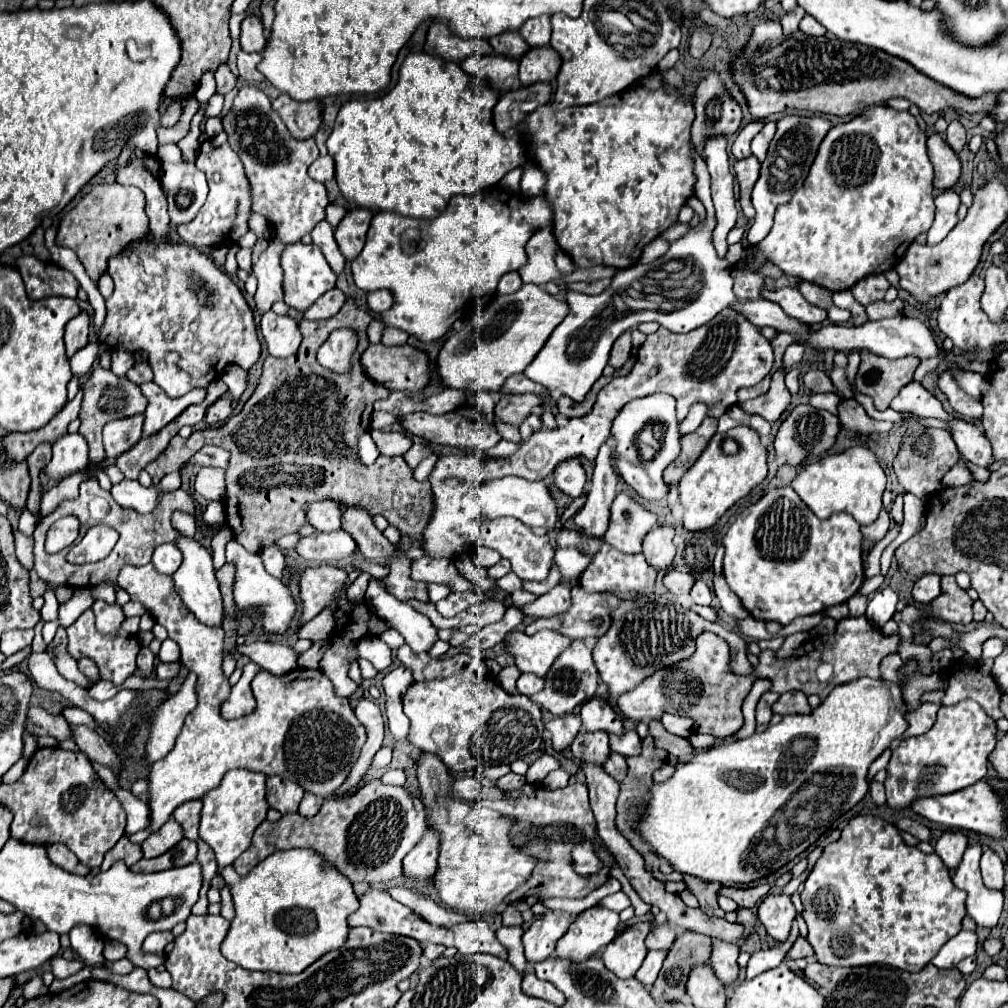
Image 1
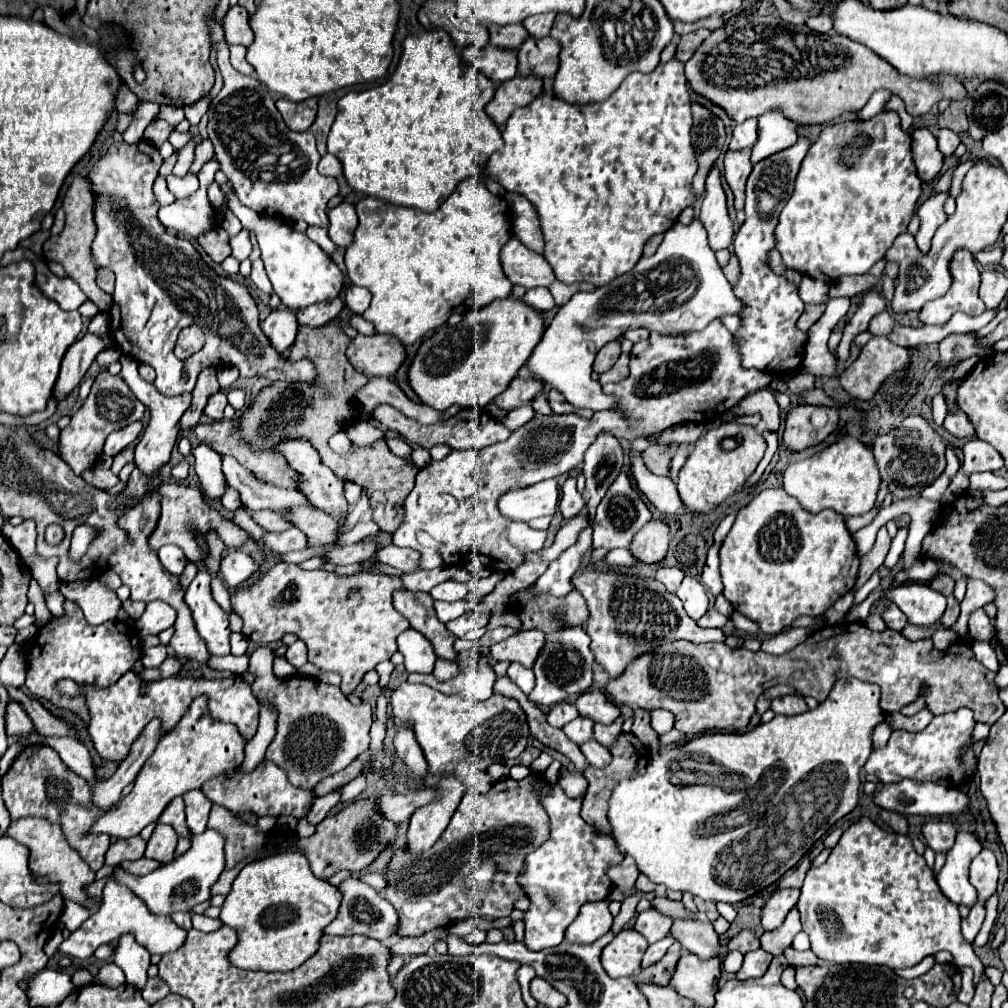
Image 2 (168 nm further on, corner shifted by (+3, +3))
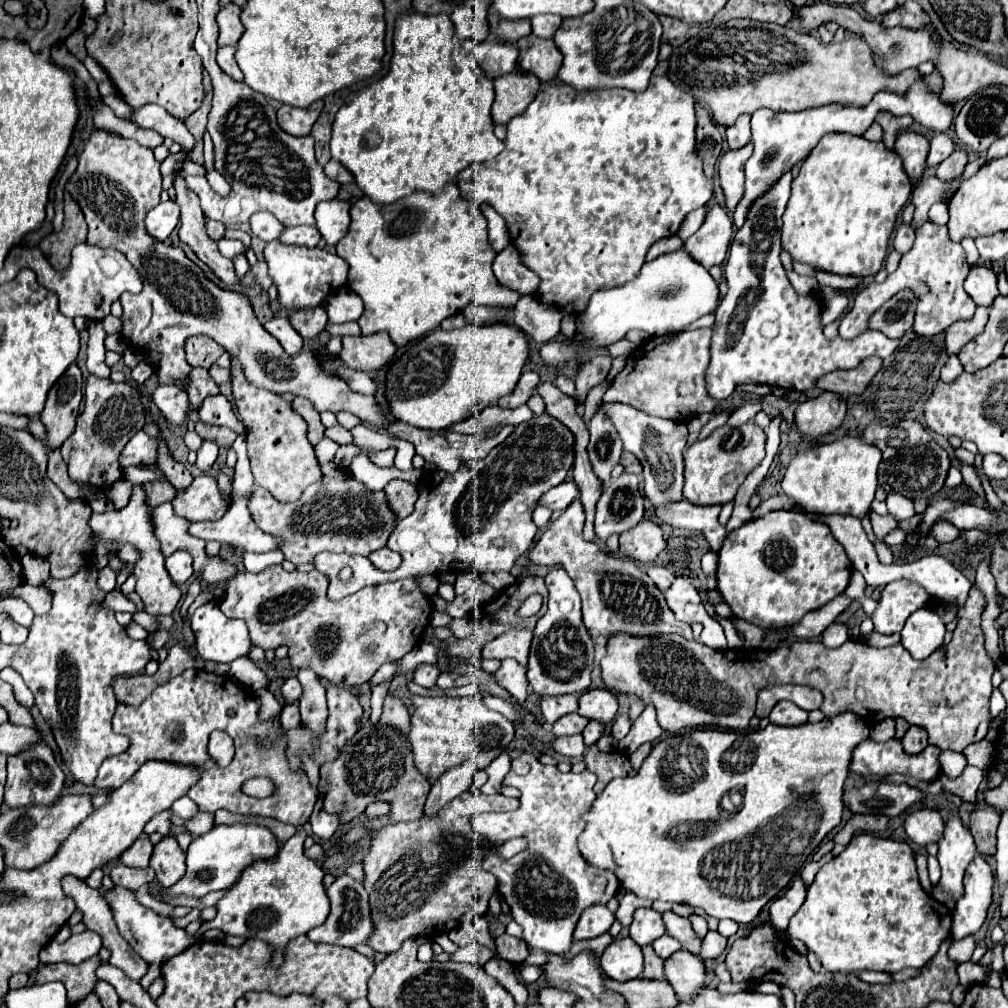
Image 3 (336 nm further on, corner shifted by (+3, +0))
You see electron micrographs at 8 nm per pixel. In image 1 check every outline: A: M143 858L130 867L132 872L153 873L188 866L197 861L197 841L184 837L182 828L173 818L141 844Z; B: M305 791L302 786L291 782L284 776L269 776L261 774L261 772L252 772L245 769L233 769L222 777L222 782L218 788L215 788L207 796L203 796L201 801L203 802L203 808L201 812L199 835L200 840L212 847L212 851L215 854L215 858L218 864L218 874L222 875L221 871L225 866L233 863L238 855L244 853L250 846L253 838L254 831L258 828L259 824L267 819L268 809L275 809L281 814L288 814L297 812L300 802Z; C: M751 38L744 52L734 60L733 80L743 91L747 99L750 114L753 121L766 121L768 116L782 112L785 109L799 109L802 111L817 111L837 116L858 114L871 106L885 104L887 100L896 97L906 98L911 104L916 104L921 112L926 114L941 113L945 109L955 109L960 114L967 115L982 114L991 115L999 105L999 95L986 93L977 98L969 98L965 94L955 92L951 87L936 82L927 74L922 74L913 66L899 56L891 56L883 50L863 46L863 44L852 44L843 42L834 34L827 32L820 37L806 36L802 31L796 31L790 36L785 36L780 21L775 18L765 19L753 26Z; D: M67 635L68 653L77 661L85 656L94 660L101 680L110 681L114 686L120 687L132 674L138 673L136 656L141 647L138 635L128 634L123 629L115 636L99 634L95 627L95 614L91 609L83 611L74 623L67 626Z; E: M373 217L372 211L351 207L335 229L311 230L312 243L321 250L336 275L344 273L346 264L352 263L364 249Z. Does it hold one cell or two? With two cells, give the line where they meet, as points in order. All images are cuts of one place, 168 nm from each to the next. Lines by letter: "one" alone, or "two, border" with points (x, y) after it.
A: two, border (184, 837), (162, 853), (154, 857), (143, 858)
B: two, border (267, 777), (265, 782), (265, 799), (270, 808)
C: one
D: one
E: two, border (334, 229), (335, 242), (341, 255), (347, 262)

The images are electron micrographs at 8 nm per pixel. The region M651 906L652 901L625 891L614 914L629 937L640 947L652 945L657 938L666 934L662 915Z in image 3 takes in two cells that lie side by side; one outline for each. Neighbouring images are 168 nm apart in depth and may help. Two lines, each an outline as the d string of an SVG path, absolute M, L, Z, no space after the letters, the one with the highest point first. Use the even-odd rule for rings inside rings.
M625 891L620 900L619 908L615 912L616 919L621 921L623 928L627 929L633 922L636 910L642 907L651 907L652 901L636 896L635 893Z
M651 907L636 910L633 922L626 930L629 937L640 947L652 945L657 938L666 934L662 915Z

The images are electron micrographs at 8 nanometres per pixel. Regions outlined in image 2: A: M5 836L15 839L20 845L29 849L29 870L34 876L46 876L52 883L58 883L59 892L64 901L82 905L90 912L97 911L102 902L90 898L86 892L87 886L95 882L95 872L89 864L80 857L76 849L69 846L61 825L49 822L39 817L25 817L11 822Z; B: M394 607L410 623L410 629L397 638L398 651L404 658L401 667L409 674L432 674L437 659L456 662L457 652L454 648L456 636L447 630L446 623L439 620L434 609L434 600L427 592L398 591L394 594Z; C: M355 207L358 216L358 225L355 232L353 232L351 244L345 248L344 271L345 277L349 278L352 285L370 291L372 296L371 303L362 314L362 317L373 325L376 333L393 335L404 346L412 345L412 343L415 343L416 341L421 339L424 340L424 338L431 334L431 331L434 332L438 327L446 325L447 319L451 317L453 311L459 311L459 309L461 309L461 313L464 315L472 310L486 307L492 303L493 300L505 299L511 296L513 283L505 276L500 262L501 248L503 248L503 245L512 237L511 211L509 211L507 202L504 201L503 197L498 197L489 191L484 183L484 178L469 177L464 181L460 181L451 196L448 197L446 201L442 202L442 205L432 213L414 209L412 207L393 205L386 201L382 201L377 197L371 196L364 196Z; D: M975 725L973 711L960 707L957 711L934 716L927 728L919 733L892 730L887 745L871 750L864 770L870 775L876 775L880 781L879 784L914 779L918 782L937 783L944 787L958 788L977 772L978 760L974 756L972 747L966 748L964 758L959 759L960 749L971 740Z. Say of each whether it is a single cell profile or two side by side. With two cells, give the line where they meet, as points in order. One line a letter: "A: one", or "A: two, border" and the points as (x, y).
A: one
B: two, border (410, 628), (418, 630), (429, 641), (434, 654), (438, 658)
C: one
D: one

